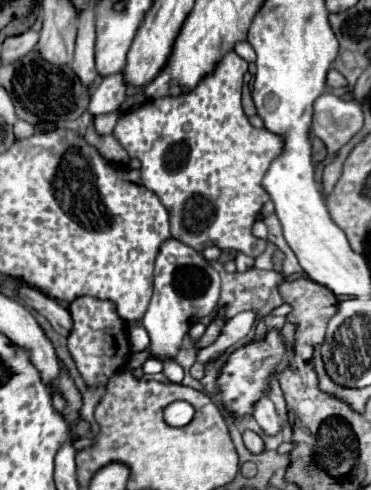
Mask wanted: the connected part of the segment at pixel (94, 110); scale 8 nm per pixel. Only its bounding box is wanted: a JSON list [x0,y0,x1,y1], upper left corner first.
[88,72,126,116]

